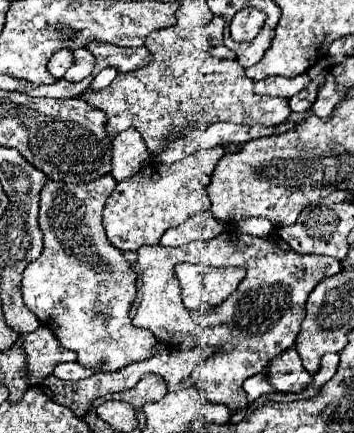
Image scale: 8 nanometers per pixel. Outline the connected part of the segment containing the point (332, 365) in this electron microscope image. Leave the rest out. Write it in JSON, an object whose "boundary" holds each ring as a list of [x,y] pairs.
{"boundary":[[[326,353],[326,355],[322,357],[320,369],[318,369],[316,375],[314,375],[314,391],[316,391],[316,393],[318,393],[318,391],[324,387],[324,383],[336,373],[336,369],[338,369],[338,355],[336,355],[336,353]]]}

